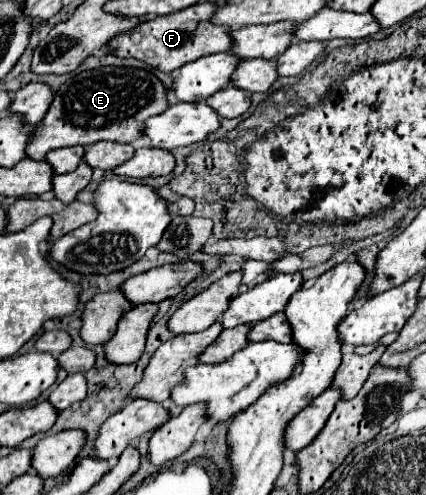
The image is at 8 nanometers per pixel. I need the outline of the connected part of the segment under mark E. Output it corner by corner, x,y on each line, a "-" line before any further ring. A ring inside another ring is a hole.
100,67
70,77
54,93
48,113
32,131
26,145
26,157
42,161
52,149
90,145
98,141
132,143
140,137
140,127
152,115
168,107
164,85
146,69
134,67

